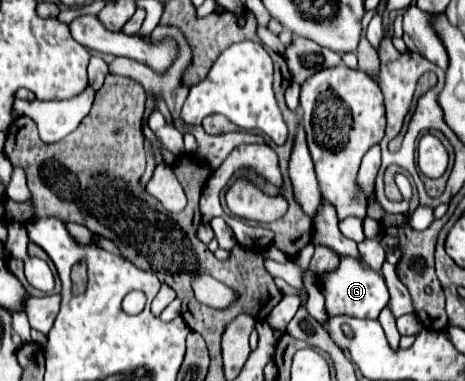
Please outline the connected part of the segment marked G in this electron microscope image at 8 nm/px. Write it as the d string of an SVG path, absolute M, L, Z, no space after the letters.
M339 254L337 268L317 276L317 284L319 284L321 294L325 296L325 310L329 316L347 314L347 316L355 316L355 318L375 320L389 300L387 286L385 286L381 272L367 268L359 258L353 258L353 256Z

